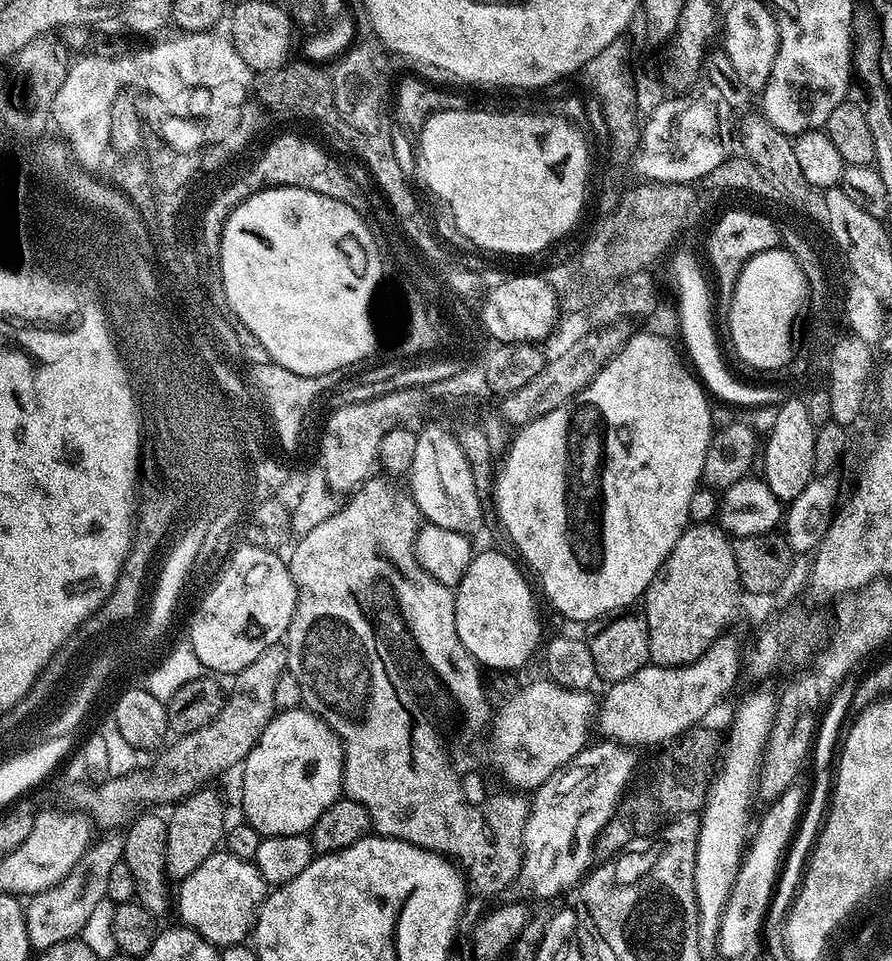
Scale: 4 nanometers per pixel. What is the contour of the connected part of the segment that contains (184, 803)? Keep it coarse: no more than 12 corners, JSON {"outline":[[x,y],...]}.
{"outline":[[205,786],[175,805],[168,874],[185,880],[221,847],[224,800]]}

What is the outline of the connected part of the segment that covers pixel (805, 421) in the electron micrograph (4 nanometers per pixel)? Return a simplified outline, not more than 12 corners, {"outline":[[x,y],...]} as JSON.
{"outline":[[785,399],[762,444],[762,478],[790,502],[814,479],[803,399]]}

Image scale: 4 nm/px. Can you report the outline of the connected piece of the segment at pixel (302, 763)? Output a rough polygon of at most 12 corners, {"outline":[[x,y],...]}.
{"outline":[[301,706],[244,759],[244,816],[311,830],[341,799],[344,747]]}

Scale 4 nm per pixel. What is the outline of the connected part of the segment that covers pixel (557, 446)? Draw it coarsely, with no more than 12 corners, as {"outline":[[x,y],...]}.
{"outline":[[629,335],[523,425],[496,516],[576,624],[631,609],[714,435],[678,348]]}

